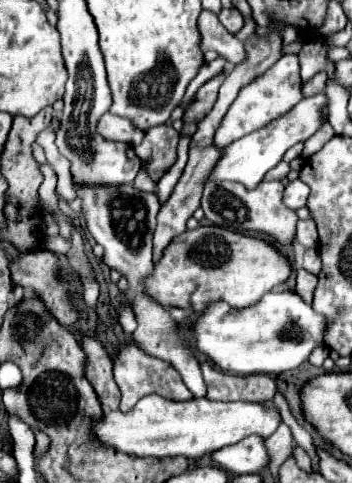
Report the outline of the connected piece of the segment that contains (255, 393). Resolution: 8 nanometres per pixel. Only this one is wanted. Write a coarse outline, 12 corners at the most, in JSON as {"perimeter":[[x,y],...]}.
{"perimeter":[[201,364],[207,399],[261,403],[277,387],[269,375],[237,377]]}

